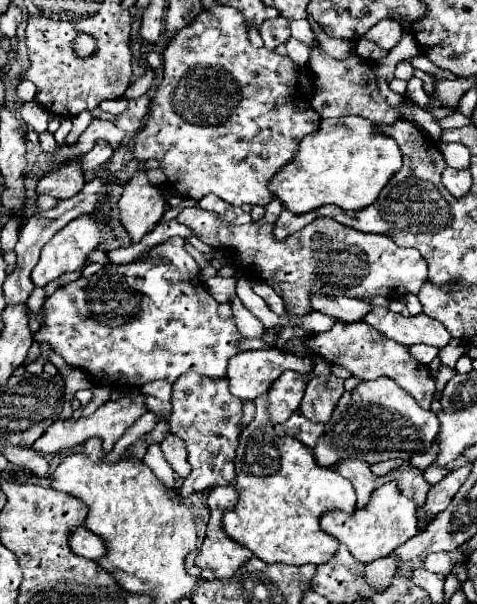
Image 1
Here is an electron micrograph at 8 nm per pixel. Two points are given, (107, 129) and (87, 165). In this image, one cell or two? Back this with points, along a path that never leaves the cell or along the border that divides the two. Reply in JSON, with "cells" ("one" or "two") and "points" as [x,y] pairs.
{"cells":"two","points":[[82,157],[86,153],[88,153],[88,151],[91,151],[94,148],[96,141],[99,140],[107,141],[115,150]]}

